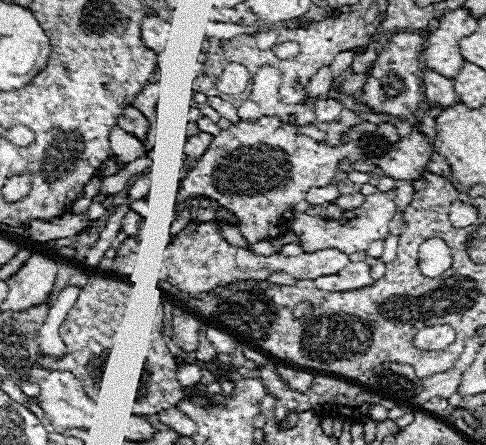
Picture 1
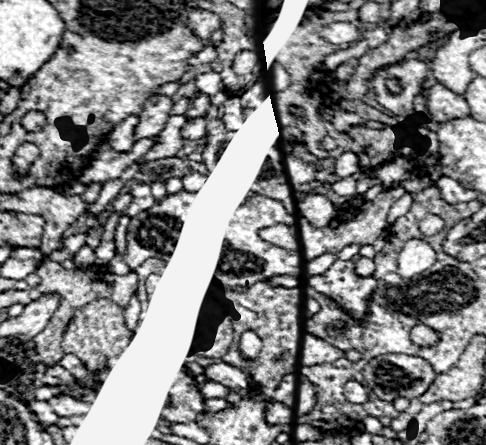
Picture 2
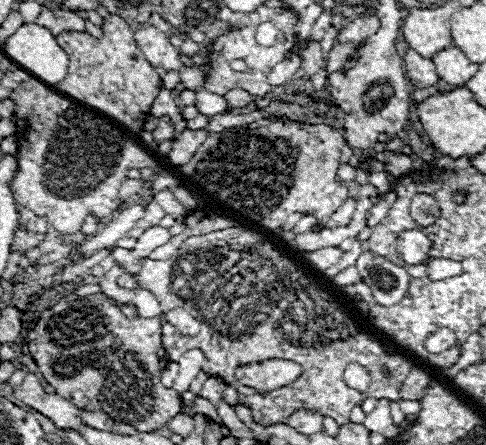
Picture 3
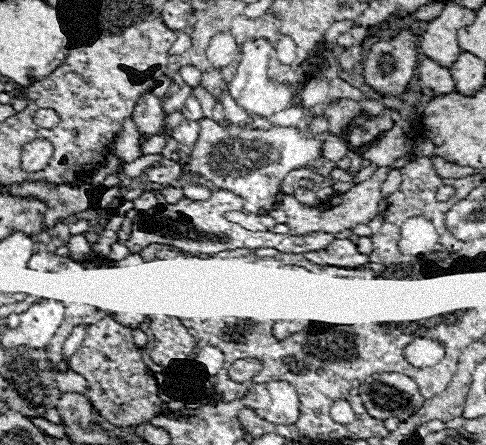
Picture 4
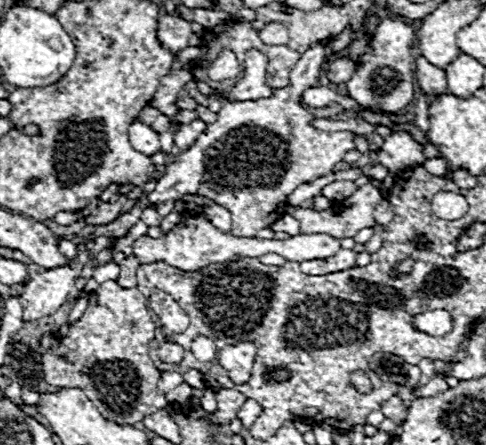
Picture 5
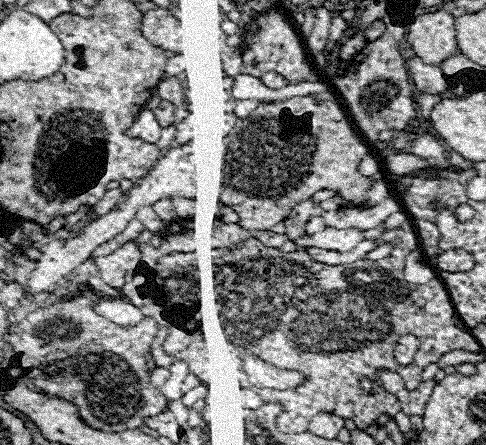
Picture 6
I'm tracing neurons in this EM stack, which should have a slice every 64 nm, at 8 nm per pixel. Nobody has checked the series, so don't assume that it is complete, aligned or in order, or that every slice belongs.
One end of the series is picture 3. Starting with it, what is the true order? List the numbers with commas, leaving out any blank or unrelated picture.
3, 6, 5, 1, 4, 2

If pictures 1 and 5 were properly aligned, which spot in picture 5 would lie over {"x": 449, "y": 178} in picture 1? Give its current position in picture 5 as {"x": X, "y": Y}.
{"x": 435, "y": 171}

